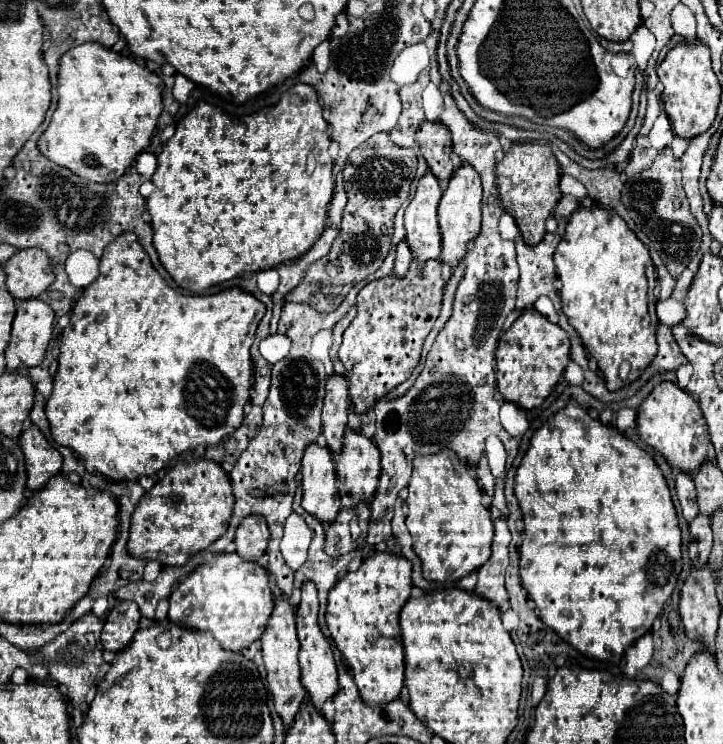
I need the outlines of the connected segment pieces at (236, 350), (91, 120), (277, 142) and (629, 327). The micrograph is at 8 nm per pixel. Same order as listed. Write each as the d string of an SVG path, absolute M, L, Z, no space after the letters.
M122 232L118 238L114 238L100 258L100 274L98 278L86 286L70 314L70 324L62 330L62 344L58 354L58 372L54 376L54 390L50 398L46 400L46 416L52 428L52 438L56 444L68 446L74 450L88 472L102 474L110 480L138 480L140 476L152 476L154 472L162 470L174 456L194 450L196 446L214 446L218 440L230 436L234 428L244 418L244 404L248 402L248 390L250 390L250 378L252 378L252 358L250 348L254 344L254 332L258 322L262 320L266 308L264 304L254 298L250 292L242 288L228 288L218 294L190 295L180 293L178 290L166 284L166 280L154 270L150 264L150 258L146 256L144 248L138 244L138 238L134 232Z
M98 42L74 46L60 58L58 68L58 104L46 132L38 138L38 150L58 166L64 166L90 182L114 182L150 144L156 120L162 112L162 80L136 64L132 58L114 52Z
M294 84L290 90L286 90L278 104L262 108L260 112L252 116L244 116L236 122L230 114L222 112L218 106L212 106L208 102L198 102L176 126L176 134L162 144L162 152L158 154L158 168L152 176L154 192L148 196L146 206L152 216L152 230L154 230L154 248L160 256L162 266L172 276L172 280L188 288L192 292L202 292L214 284L226 282L242 272L258 272L262 268L276 268L278 264L284 264L288 260L296 260L304 256L322 236L326 228L326 208L334 192L334 180L332 180L332 158L328 154L330 146L330 134L328 134L328 122L322 118L322 106L318 102L318 94L312 86L306 84Z
M594 204L592 208L578 208L576 212L572 212L562 242L554 252L554 264L558 278L562 280L562 288L558 292L562 300L562 312L576 328L588 354L598 362L606 386L610 390L618 390L628 382L636 380L642 368L646 368L646 364L650 362L650 358L656 356L658 348L654 336L658 320L648 308L650 282L646 270L652 266L652 258L644 242L636 238L636 234L612 208Z

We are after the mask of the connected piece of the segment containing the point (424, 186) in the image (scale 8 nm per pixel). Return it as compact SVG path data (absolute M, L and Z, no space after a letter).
M426 172L418 180L416 194L406 208L404 226L406 226L406 242L412 254L424 262L430 258L438 258L442 252L442 236L436 220L436 208L442 196L442 188L438 178L432 172Z

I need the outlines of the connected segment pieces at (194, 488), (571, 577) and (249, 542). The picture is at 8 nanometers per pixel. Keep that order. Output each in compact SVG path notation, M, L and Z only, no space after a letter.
M176 460L138 502L132 514L128 552L134 558L158 560L164 566L182 566L192 554L208 548L226 532L232 504L232 484L218 462Z
M570 400L562 412L558 412L552 420L548 420L534 432L530 446L516 470L514 480L516 480L514 494L518 498L524 520L524 542L520 546L520 580L530 598L536 602L540 620L548 628L552 628L562 640L566 640L568 644L572 644L576 650L580 650L590 658L608 660L612 656L622 656L630 644L634 644L640 636L644 636L652 628L654 618L662 612L662 606L670 598L682 570L678 516L670 498L666 478L662 476L654 458L646 450L636 446L632 440L628 440L624 434L620 434L618 428L604 426L600 420L592 420L574 400Z
M258 514L246 516L238 528L236 528L236 552L242 558L260 560L260 556L266 552L266 544L270 540L270 532L266 528L266 520Z

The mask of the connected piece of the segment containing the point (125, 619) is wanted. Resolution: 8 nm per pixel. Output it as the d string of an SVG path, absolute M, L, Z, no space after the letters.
M118 602L104 618L104 628L100 632L100 642L104 650L118 652L130 644L134 632L138 630L140 610L134 602Z

